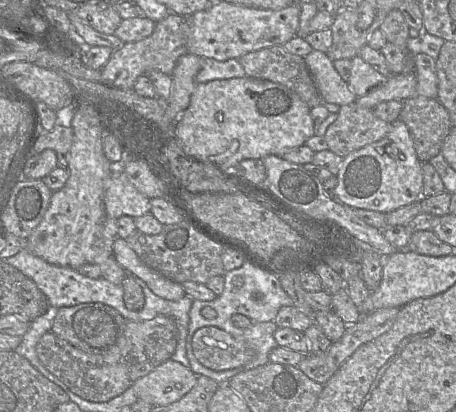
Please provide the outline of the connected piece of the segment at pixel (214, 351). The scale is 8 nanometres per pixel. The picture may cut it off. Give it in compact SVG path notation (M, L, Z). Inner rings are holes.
M215 326L198 329L191 346L198 362L216 372L242 367L254 358L254 350L241 337Z

